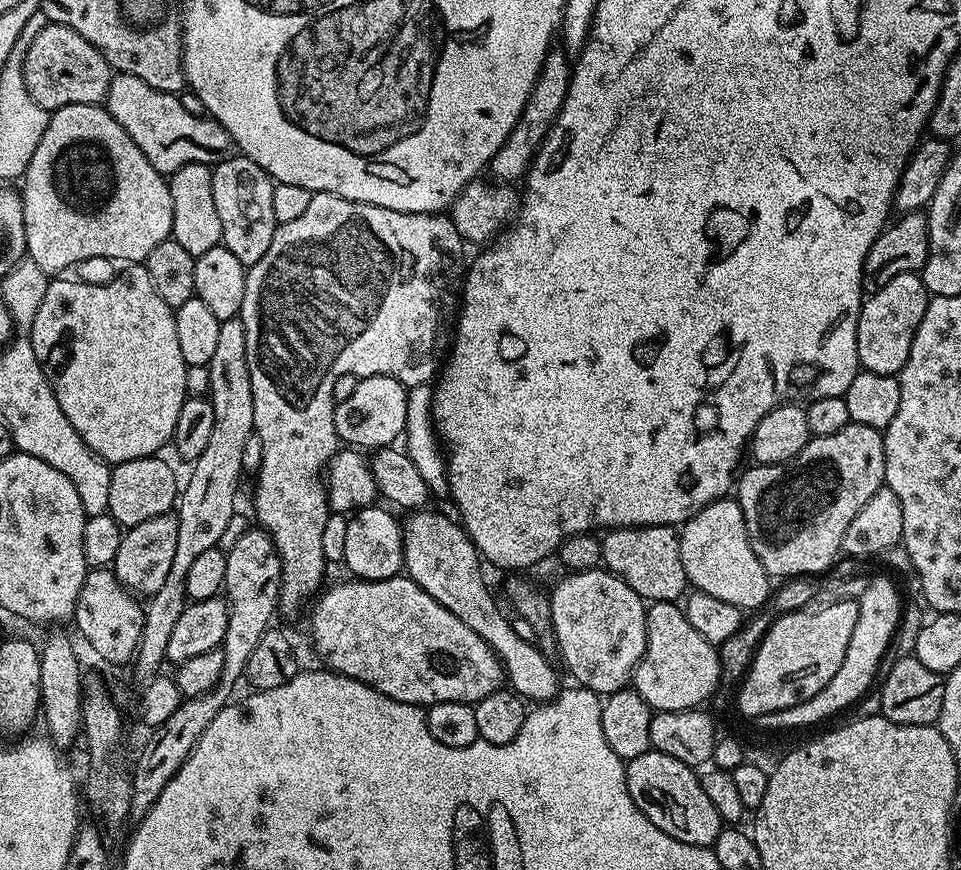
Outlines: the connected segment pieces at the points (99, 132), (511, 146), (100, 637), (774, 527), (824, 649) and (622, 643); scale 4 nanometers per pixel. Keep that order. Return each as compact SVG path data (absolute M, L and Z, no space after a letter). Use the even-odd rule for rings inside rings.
M71 104L55 109L48 117L46 134L42 134L42 142L38 142L38 150L34 150L34 158L30 158L30 166L26 166L22 177L22 195L24 198L24 225L26 226L27 259L38 262L38 266L49 274L64 274L67 268L80 264L83 260L124 260L123 262L147 261L150 250L162 241L169 239L174 222L174 202L170 199L170 190L165 173L154 170L150 162L146 162L146 154L134 146L134 138L126 134L118 122L109 114L107 107L99 104Z
M553 47L546 54L542 62L540 72L536 76L536 81L532 87L532 93L524 112L520 115L520 120L510 132L510 138L494 154L490 165L490 172L493 172L495 179L500 182L523 181L527 177L528 169L532 166L532 160L536 156L537 150L542 146L542 142L547 138L548 131L552 129L552 123L558 118L562 106L568 97L568 84L572 81L573 61L570 59L563 47Z
M94 568L89 571L88 577L82 582L82 590L78 594L76 611L74 613L74 625L84 635L84 640L105 660L108 664L124 664L133 659L136 649L140 646L140 635L144 625L144 608L141 601L133 593L129 592L115 572L108 568Z
M848 423L845 428L838 430L838 434L826 434L825 436L814 436L808 441L808 445L794 458L790 458L781 464L756 464L748 473L739 477L734 488L735 499L740 502L740 509L746 518L746 534L750 538L750 546L754 546L754 554L758 554L758 562L767 570L769 577L795 578L805 574L816 574L812 572L824 572L836 560L836 555L841 555L842 538L846 534L846 526L854 522L854 514L874 498L874 494L879 488L885 487L884 467L886 466L886 454L884 453L884 438L879 428L862 426L861 424Z
M840 598L819 604L780 616L772 623L738 688L736 704L742 715L759 718L798 706L798 702L814 698L834 678L838 666L842 666L842 658L846 658L846 646L850 646L850 634L854 634L854 622L858 622L860 602Z
M603 567L591 568L585 572L568 572L557 582L553 588L550 588L550 599L552 602L552 621L554 622L554 632L556 634L556 644L560 658L564 658L564 664L568 667L568 672L573 676L575 683L581 688L589 688L591 692L597 694L607 694L617 692L619 688L625 687L633 679L636 666L639 664L642 654L646 650L646 630L648 629L648 608L646 601L632 589L622 582L613 572L605 570Z

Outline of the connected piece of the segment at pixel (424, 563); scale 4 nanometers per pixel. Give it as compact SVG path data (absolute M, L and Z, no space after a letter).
M413 511L409 515L412 517L403 521L403 571L415 584L422 586L422 590L426 590L426 594L430 594L434 602L442 602L442 606L446 606L446 610L450 610L454 618L462 618L462 622L466 622L466 626L470 626L470 630L474 630L478 638L492 647L504 665L504 675L511 691L528 702L554 699L562 681L552 669L553 661L533 641L523 640L514 630L512 620L504 617L499 602L492 597L492 592L484 581L485 565L480 551L465 532L464 525L453 517L452 521L440 512L428 511Z

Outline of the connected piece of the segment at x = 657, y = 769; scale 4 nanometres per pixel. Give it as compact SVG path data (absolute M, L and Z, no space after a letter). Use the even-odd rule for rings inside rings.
M649 750L627 761L626 786L638 810L642 810L642 814L646 814L646 818L650 818L658 830L670 834L670 838L703 848L715 845L722 821L718 810L714 810L714 802L710 802L702 791L700 777L693 765L678 762L678 758L670 758L670 754Z

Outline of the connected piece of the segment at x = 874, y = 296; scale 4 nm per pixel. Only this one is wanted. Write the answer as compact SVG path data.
M907 272L898 274L898 278L890 278L886 286L871 293L861 303L856 341L863 371L896 376L902 366L906 366L914 334L918 330L918 322L922 322L922 314L926 314L929 299L930 293L925 288L923 279L915 272Z

